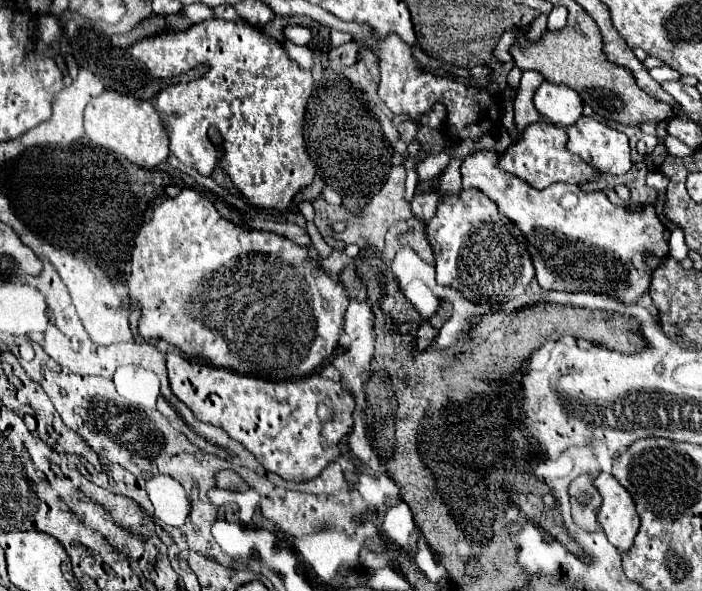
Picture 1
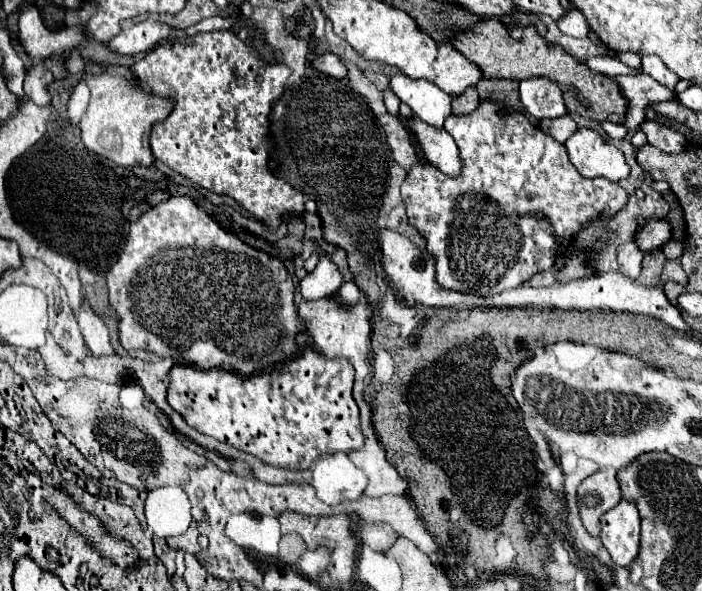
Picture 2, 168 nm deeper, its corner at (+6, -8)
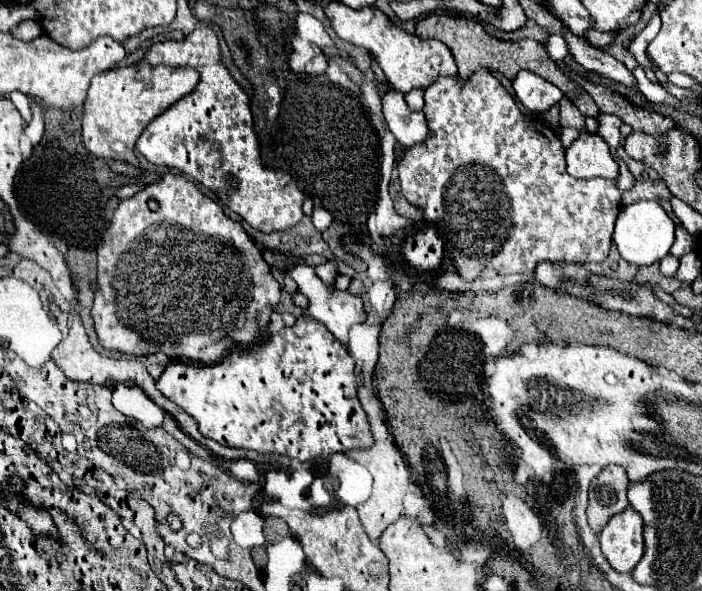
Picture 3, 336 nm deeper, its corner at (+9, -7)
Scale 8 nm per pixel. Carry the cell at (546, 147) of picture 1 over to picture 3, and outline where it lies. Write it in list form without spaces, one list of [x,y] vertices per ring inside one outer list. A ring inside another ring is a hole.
[[[480,68],[468,76],[468,80],[460,80],[458,76],[446,78],[440,76],[434,84],[430,84],[424,90],[424,108],[422,108],[428,124],[428,136],[422,144],[416,144],[406,150],[402,160],[398,162],[398,174],[400,174],[400,184],[402,184],[402,194],[410,204],[416,204],[422,212],[426,222],[440,226],[440,232],[446,240],[446,252],[450,252],[450,258],[458,266],[458,274],[464,280],[474,280],[482,274],[484,268],[494,268],[498,274],[532,274],[536,264],[540,260],[568,260],[568,262],[602,262],[606,260],[610,246],[612,246],[612,232],[614,232],[614,220],[620,212],[622,206],[622,192],[616,188],[614,180],[604,180],[604,178],[592,178],[592,180],[578,180],[572,178],[566,172],[566,162],[564,162],[564,148],[556,132],[546,126],[540,120],[530,120],[522,114],[514,98],[504,90],[504,86],[490,74],[488,68]]]

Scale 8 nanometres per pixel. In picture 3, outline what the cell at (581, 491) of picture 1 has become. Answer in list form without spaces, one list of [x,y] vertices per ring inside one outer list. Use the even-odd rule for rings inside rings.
[[[622,466],[604,468],[590,484],[590,504],[588,504],[588,520],[590,528],[600,534],[608,520],[624,508],[628,508],[628,492],[630,478]]]

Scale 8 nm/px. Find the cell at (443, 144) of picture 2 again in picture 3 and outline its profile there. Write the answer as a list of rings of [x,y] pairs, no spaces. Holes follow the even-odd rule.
[[[388,88],[382,94],[382,112],[390,132],[402,146],[410,148],[414,144],[420,144],[422,138],[426,138],[428,128],[424,114],[410,110],[402,92]]]

